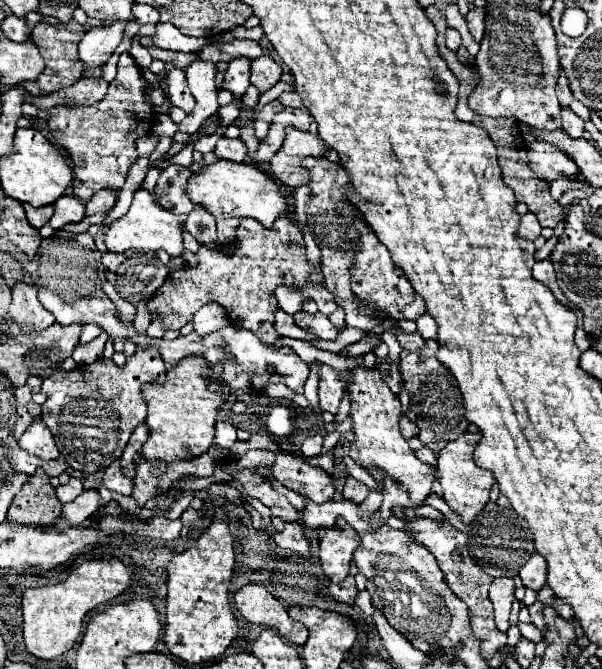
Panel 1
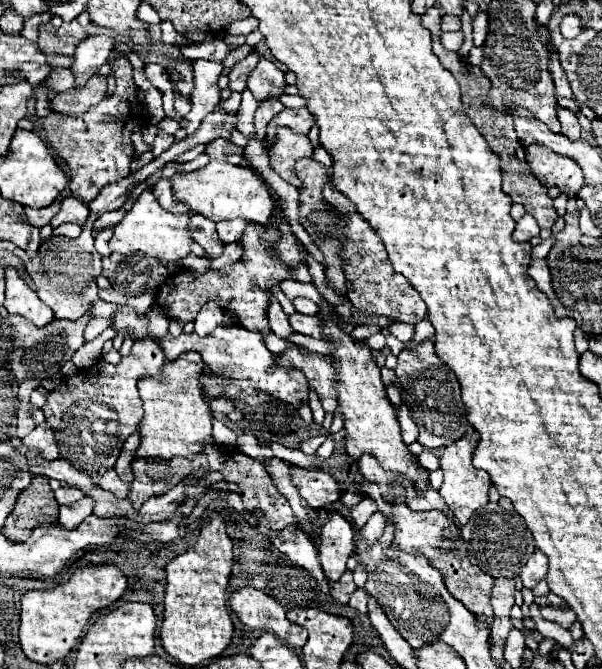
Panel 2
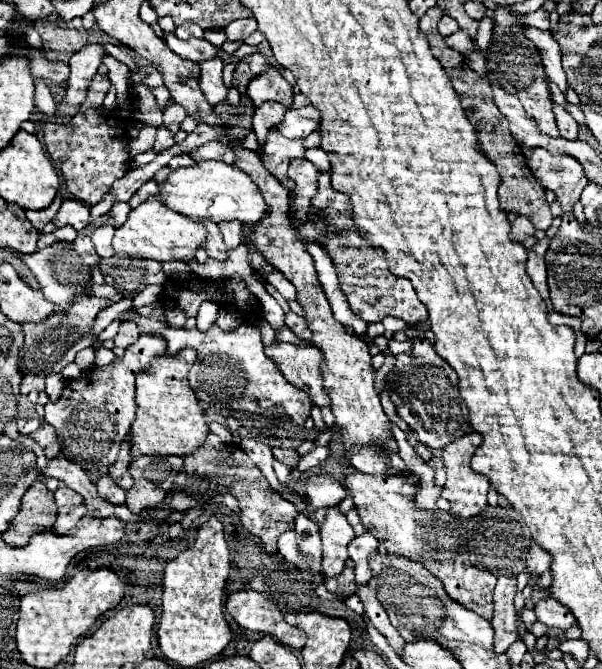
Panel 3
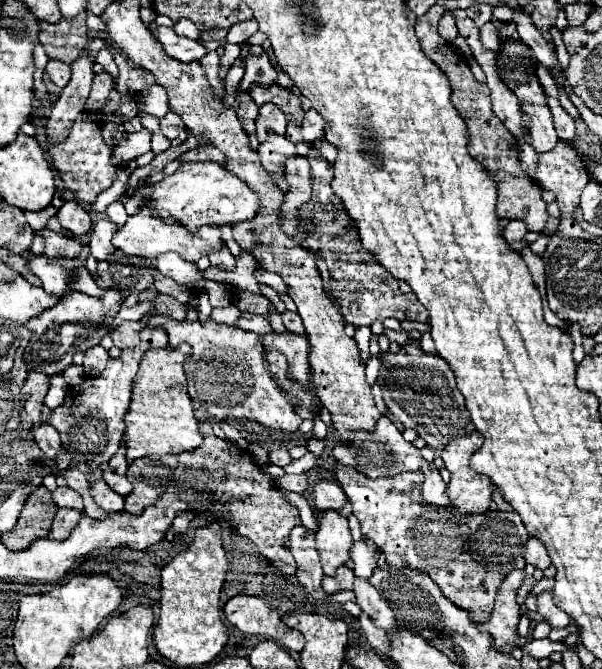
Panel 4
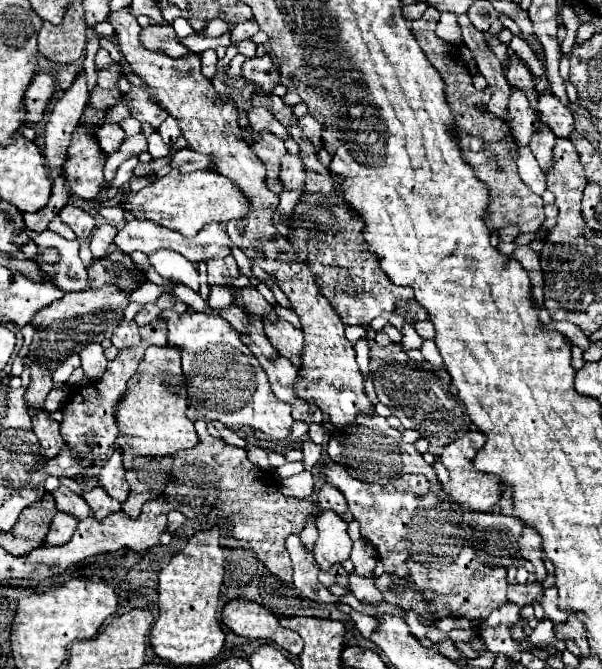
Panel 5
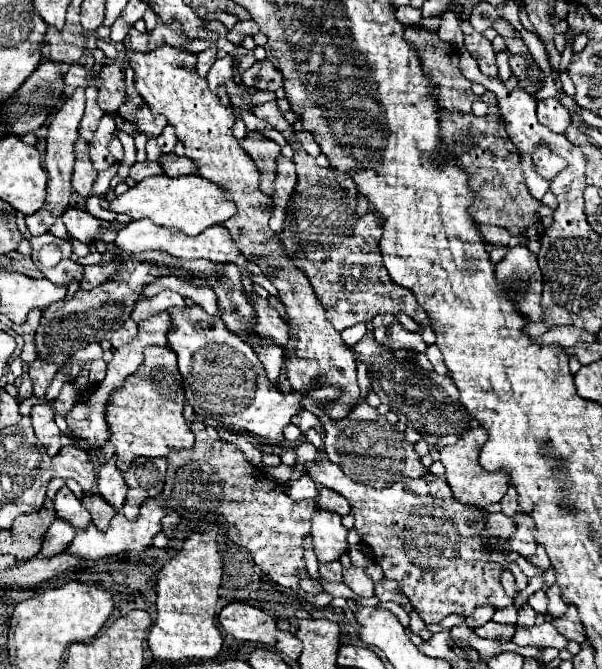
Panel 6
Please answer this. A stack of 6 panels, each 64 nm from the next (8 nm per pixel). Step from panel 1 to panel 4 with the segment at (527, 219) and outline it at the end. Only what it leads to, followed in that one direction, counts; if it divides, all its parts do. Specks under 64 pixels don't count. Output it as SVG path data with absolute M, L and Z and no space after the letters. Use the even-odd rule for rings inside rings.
M512 220L512 222L508 222L508 226L504 228L504 240L508 242L508 244L512 244L512 242L520 242L524 236L526 236L526 228L524 228L524 222L522 220Z

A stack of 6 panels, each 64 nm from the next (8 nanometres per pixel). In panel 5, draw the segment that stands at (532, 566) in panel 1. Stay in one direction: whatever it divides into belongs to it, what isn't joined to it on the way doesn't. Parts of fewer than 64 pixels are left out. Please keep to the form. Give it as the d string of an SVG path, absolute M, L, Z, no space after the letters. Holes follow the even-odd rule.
M530 526L522 528L522 536L520 536L520 554L524 560L532 562L535 567L537 582L542 583L546 578L546 570L544 570L544 563L541 560L542 556L542 540L538 536L538 532Z

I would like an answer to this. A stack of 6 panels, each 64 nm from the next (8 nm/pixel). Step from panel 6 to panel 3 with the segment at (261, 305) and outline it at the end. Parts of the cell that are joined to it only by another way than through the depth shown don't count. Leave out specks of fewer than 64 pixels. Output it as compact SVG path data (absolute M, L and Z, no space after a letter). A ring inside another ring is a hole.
M276 342L272 346L266 346L266 354L274 360L290 384L310 396L312 404L320 408L328 406L328 396L324 396L320 388L320 372L316 372L316 364L320 362L316 348Z

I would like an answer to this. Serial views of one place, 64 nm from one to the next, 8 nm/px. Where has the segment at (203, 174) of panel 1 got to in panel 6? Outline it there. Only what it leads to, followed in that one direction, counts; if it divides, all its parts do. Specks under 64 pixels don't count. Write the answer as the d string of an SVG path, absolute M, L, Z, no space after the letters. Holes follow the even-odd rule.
M150 176L132 186L128 192L116 196L108 204L110 212L122 212L132 220L150 218L160 226L174 226L180 228L188 236L196 236L204 232L208 226L222 224L236 214L236 204L224 200L224 190L216 188L216 184L198 178L198 176Z

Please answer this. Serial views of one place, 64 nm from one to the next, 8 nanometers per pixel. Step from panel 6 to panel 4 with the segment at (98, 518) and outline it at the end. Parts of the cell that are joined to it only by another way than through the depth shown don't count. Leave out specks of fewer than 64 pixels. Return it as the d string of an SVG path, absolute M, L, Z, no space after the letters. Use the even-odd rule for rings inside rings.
M98 480L92 488L90 494L94 498L94 502L104 510L104 512L120 512L124 510L124 498L116 496L116 492L112 492L108 488L108 484L104 484L104 480Z

